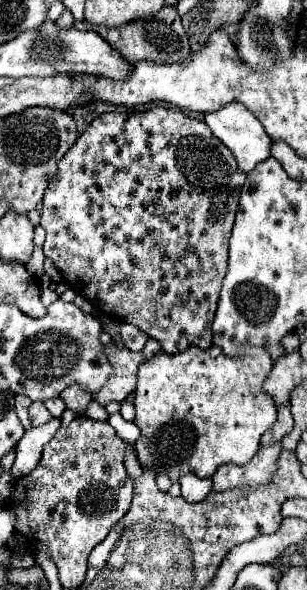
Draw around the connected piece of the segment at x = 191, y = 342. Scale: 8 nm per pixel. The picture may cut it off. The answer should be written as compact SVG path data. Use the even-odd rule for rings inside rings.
M155 106L145 112L107 112L97 116L87 130L75 142L75 148L67 152L63 160L59 160L59 172L55 180L47 186L43 198L43 212L41 212L41 226L45 228L45 244L43 252L47 258L55 262L63 280L83 298L87 298L93 308L111 320L123 324L129 322L137 326L147 336L155 338L161 348L169 354L183 352L185 348L197 346L207 350L211 346L211 324L217 308L217 298L221 290L221 280L227 272L227 248L229 236L235 220L235 212L239 206L239 188L245 184L245 174L237 170L237 162L233 154L213 136L209 126L203 120L195 120L181 110L171 110L163 106Z

